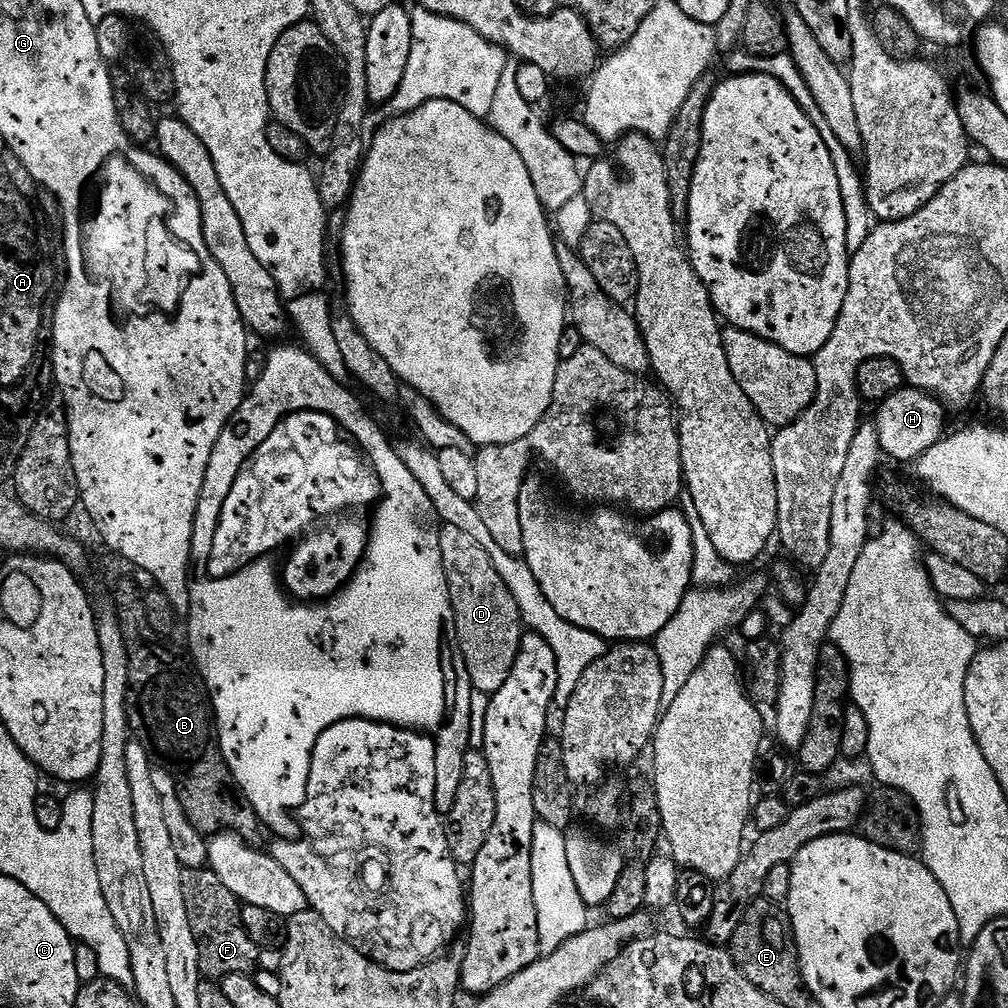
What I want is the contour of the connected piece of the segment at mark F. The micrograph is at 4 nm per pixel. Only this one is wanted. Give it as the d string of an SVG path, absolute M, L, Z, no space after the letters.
M185 868L182 874L182 895L186 897L186 914L198 942L198 966L201 977L209 981L225 980L230 974L252 974L257 971L262 949L246 934L242 926L240 899L222 883L211 868Z

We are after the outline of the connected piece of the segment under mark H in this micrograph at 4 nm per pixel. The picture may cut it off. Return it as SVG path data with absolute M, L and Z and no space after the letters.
M905 386L899 388L890 398L879 401L874 417L874 423L878 432L880 451L885 457L892 460L919 460L926 450L930 450L945 435L944 412L945 405L941 404L935 396L927 392L919 392L917 388Z

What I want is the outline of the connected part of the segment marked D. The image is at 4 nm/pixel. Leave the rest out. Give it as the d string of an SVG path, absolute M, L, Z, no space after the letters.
M445 524L440 530L440 549L448 583L450 614L456 620L458 651L466 662L473 693L485 692L485 697L490 698L502 690L506 678L510 678L520 643L526 635L520 607L514 602L514 594L510 594L510 586L502 582L502 574L494 570L490 554L474 542L471 534L464 533L459 526Z

